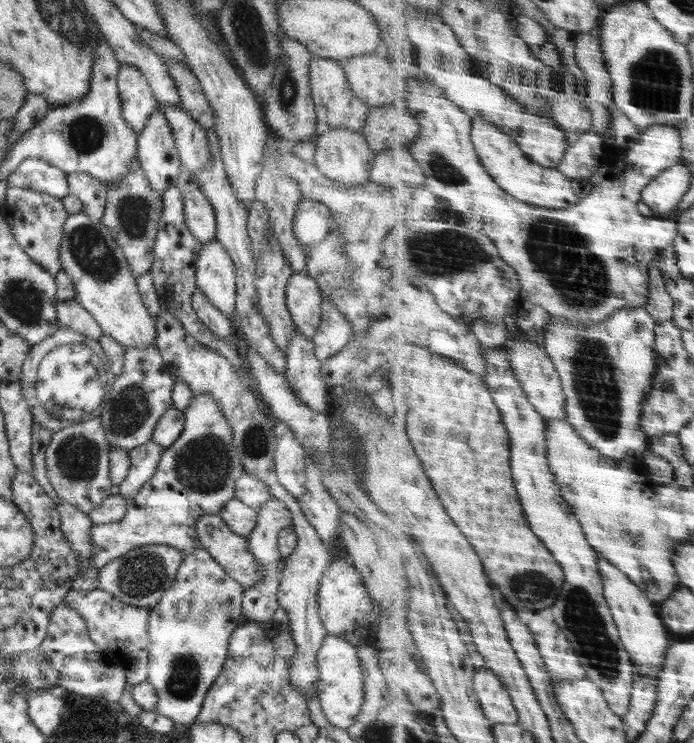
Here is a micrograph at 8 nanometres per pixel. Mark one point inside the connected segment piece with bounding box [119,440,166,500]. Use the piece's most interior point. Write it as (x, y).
(144, 459)

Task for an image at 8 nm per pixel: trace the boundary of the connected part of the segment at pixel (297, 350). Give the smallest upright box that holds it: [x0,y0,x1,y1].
[285,328,332,413]

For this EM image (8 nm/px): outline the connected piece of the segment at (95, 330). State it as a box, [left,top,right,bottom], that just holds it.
[56,299,103,340]

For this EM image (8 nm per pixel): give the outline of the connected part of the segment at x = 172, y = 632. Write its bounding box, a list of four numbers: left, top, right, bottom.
[147,548,244,725]

